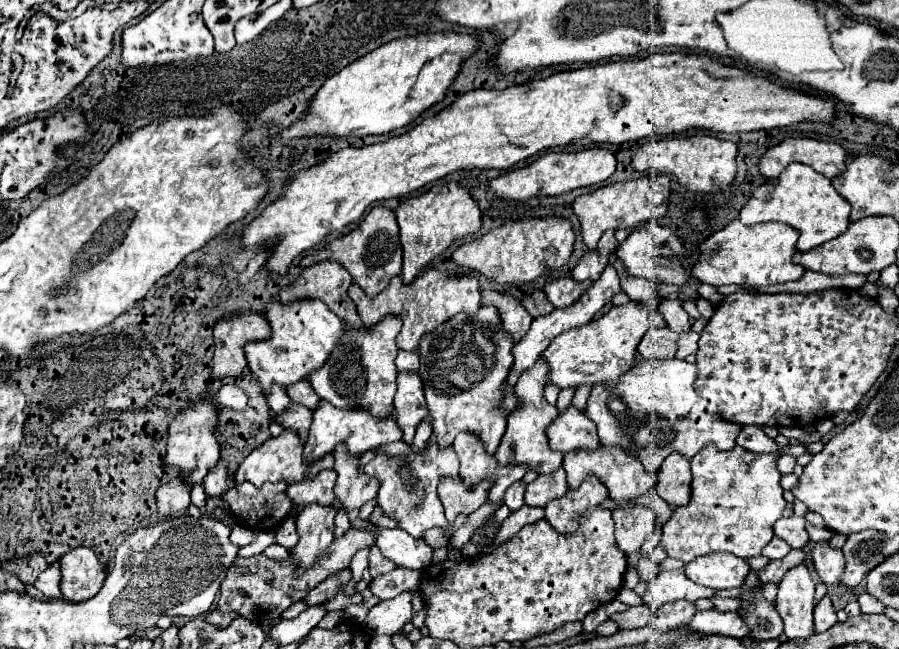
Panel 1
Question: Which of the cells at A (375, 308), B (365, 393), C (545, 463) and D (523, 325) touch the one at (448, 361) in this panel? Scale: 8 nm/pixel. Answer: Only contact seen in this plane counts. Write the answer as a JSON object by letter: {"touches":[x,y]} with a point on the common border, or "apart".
{"A":{"touches":[445,321]},"B":"apart","C":{"touches":[502,434]},"D":{"touches":[500,320]}}

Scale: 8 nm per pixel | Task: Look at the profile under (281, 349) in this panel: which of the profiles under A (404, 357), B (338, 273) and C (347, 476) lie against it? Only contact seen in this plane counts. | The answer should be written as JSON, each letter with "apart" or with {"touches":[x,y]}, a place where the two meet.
{"A":"apart","B":{"touches":[318,299]},"C":"apart"}

